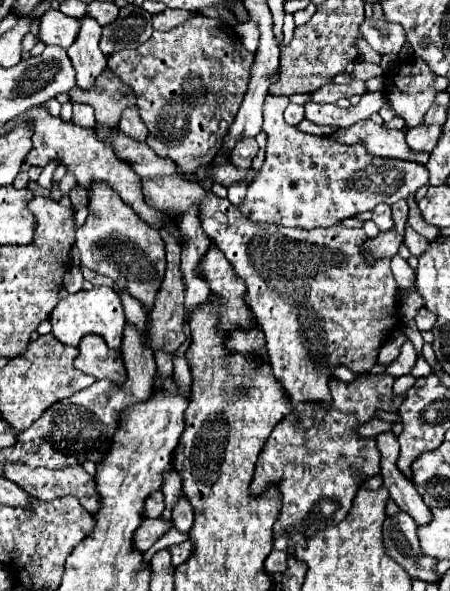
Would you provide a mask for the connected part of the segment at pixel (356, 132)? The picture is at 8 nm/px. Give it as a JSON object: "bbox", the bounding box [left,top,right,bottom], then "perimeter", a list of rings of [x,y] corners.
{"bbox":[330,121,430,165],"perimeter":[[[360,121],[354,123],[352,127],[340,129],[338,133],[330,135],[334,141],[344,141],[344,143],[356,143],[364,141],[370,153],[376,153],[380,157],[390,157],[390,159],[402,159],[402,161],[416,161],[420,165],[428,163],[430,153],[420,153],[412,151],[406,143],[406,133],[394,131],[394,129],[384,129],[382,125],[376,125],[374,121]]]}

